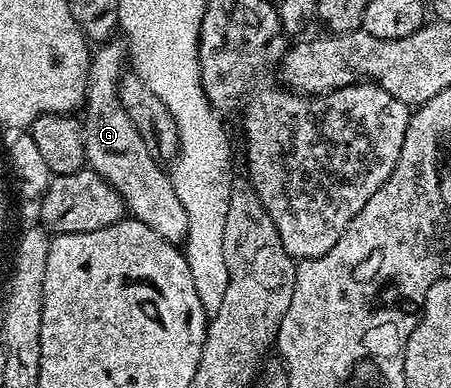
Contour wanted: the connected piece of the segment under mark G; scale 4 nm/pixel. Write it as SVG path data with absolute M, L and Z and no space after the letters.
M115 42L96 46L87 70L87 116L81 119L87 161L90 170L96 171L122 197L130 218L149 225L157 237L165 237L165 241L179 245L189 233L189 217L173 189L170 174L159 168L162 167L160 160L145 145L137 125L129 121L129 113L121 109L119 79L128 66L129 51L122 42Z

